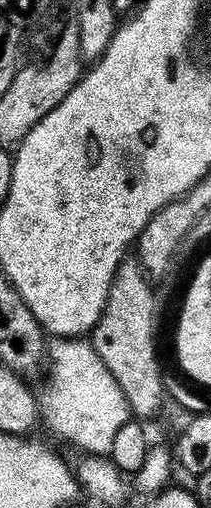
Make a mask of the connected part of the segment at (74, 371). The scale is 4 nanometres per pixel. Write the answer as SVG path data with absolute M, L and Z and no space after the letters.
M84 338L53 339L48 346L45 384L38 392L41 421L56 436L90 456L109 455L115 433L131 419L125 394L91 341Z

